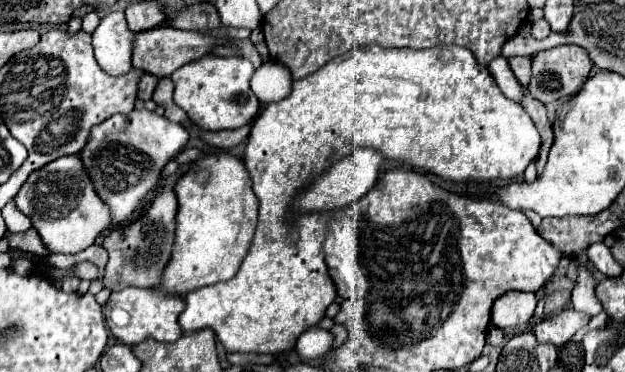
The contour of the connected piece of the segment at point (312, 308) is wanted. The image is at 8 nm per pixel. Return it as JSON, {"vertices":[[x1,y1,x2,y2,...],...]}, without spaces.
{"vertices":[[369,45,369,47,357,47,357,49,349,51,347,55,335,57,333,61,329,61,327,65,317,69,315,73,307,75,305,79,293,81,291,95,287,99,279,101,279,103,267,105,261,111,261,115,253,121,253,127,251,127,251,133,249,133,249,139,247,139,247,147,245,147,245,165,247,165,247,171,251,173,253,191,259,199,259,225,257,225,257,231,255,231,253,245,251,245,249,253,245,255,239,271,233,279,229,279,225,283,215,283,215,285,207,285,207,287,201,287,201,289,193,289,185,295,185,311,179,317,179,325,183,327,183,331,199,331,199,329,205,329,205,327,213,329,227,353,271,353,271,355,275,355,275,353,291,351,297,343,297,337,301,333,305,333,309,327,317,325,325,317,325,309,337,297,337,289,335,289,335,283,329,275,329,269,325,265,325,255,323,255,323,241,327,237,327,221,331,219,333,213,327,211,327,213,293,215,291,213,293,199,297,197,297,193,301,189,307,189,323,171,327,171,327,167,331,167,331,163,349,155,357,147,377,149,385,157,385,161,397,161,399,165,405,165,405,167,415,169,415,171,437,175,445,181,467,183,467,181,513,179,513,177,523,175,525,167,539,153,539,145,541,145,541,137,539,137,531,117,523,111,523,107,517,101,511,101,501,93,493,75,489,73,489,69,483,67,481,63,477,63,475,55,471,55,471,51,467,51,463,47,431,47,431,51,407,51,407,49,383,49,383,47]]}

